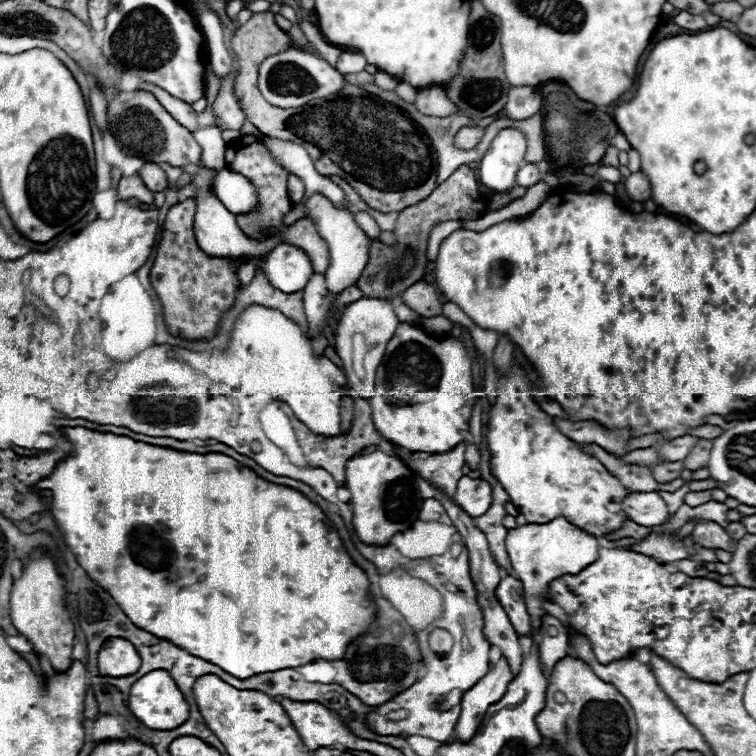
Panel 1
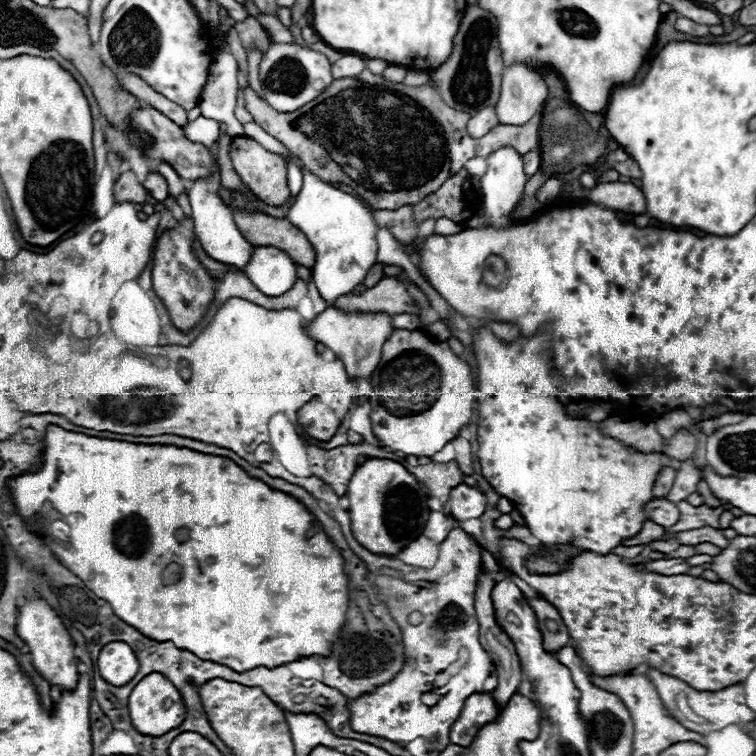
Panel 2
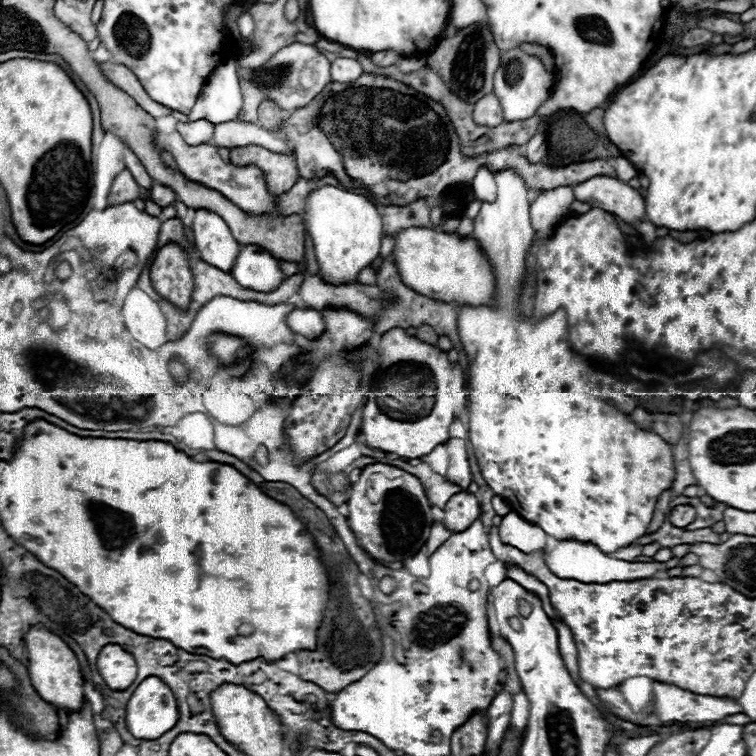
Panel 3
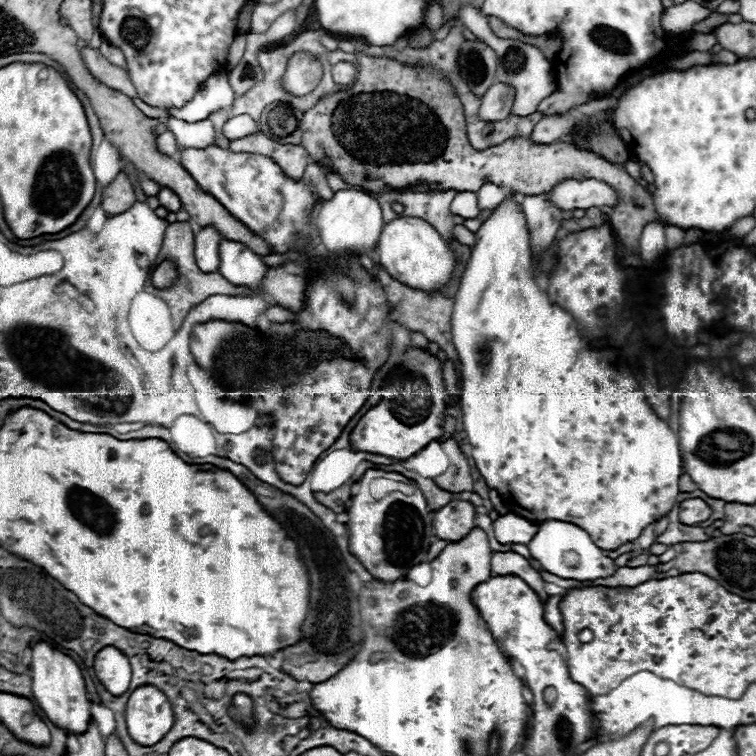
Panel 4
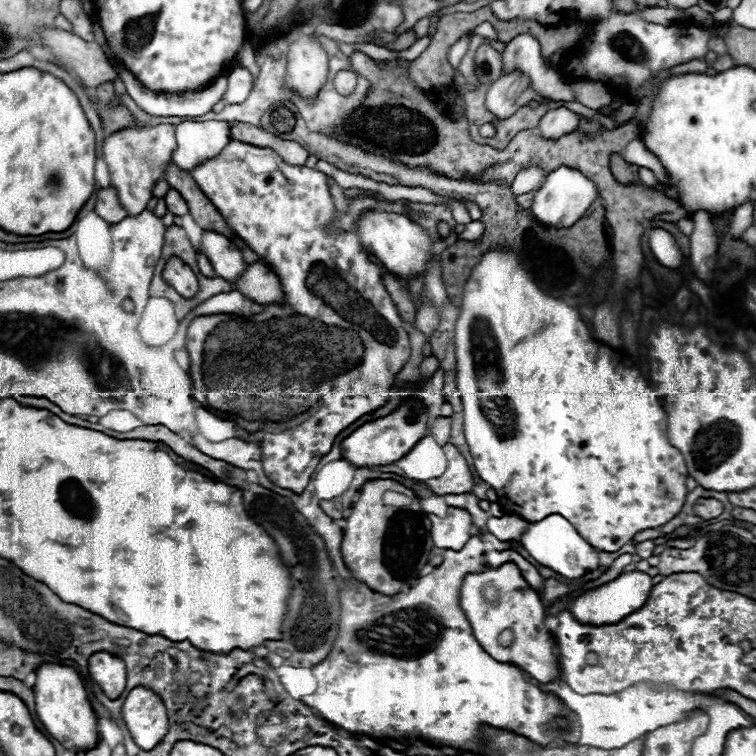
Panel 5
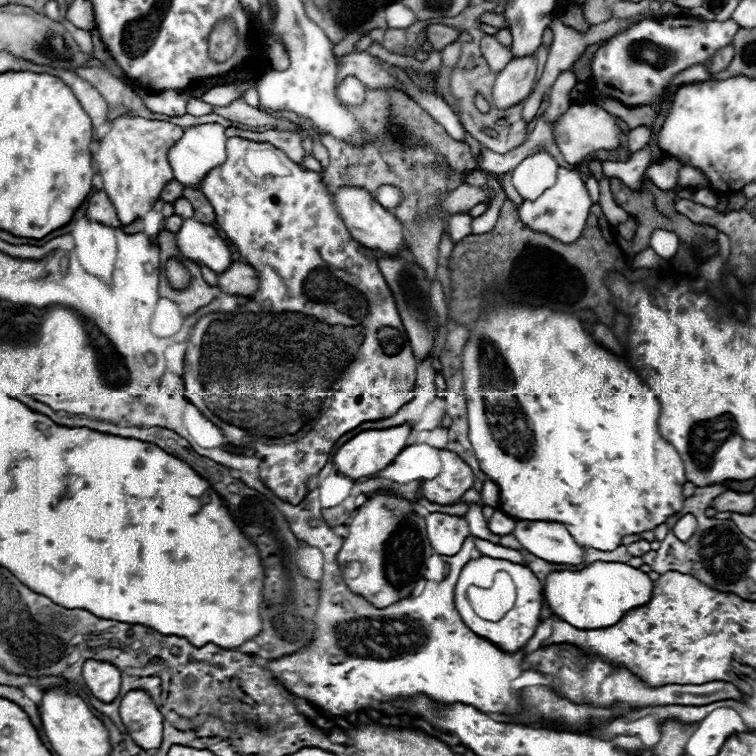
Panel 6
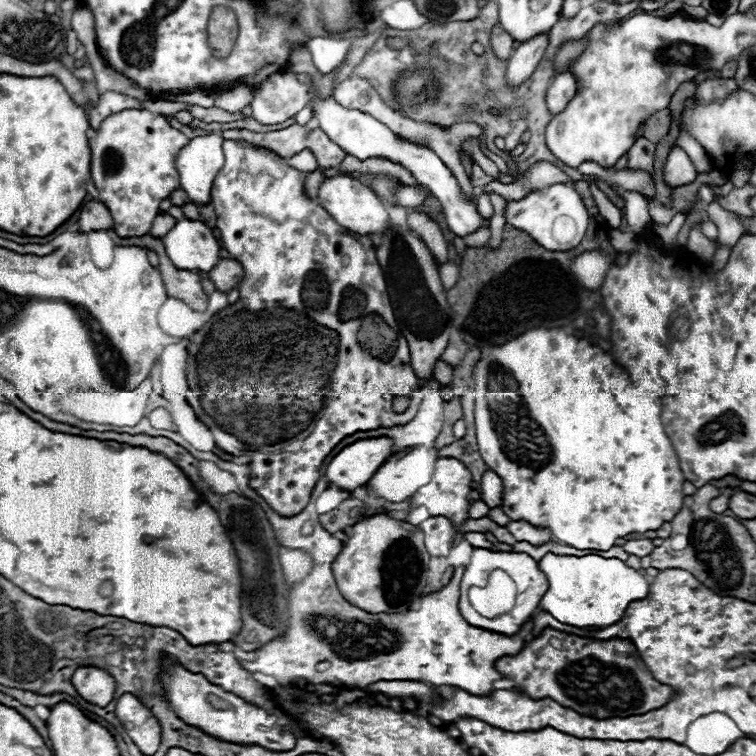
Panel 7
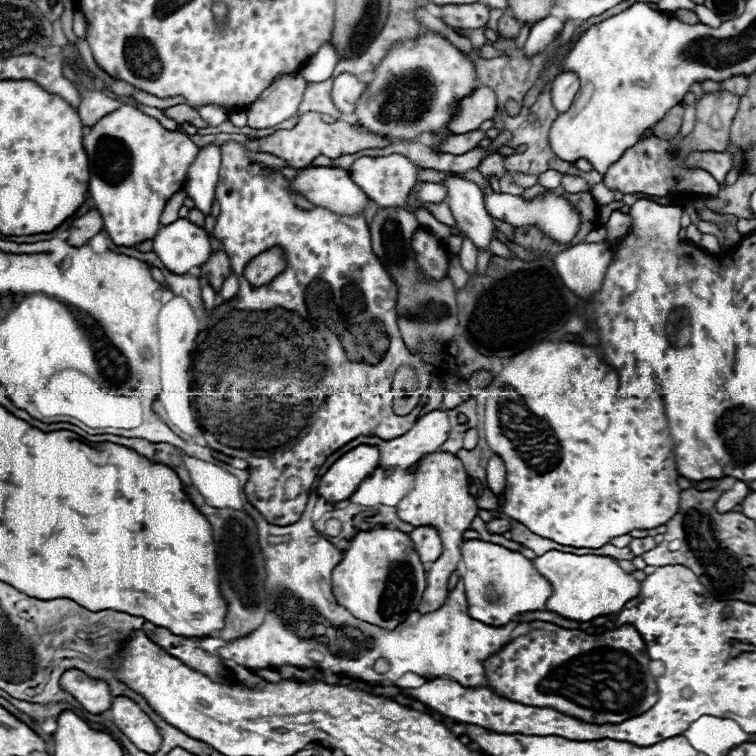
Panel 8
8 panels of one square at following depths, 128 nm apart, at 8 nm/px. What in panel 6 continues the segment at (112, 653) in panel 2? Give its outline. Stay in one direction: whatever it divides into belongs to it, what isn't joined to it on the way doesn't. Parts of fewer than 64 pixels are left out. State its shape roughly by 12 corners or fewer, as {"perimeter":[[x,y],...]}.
{"perimeter":[[86,660],[82,678],[102,702],[120,692],[120,670],[108,662]]}

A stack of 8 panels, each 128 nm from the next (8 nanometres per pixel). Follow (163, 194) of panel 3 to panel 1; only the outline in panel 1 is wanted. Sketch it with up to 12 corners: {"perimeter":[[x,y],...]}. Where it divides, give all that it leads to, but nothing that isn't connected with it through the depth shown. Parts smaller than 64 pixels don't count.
{"perimeter":[[148,164],[138,176],[152,192],[168,188],[166,174],[158,164]]}

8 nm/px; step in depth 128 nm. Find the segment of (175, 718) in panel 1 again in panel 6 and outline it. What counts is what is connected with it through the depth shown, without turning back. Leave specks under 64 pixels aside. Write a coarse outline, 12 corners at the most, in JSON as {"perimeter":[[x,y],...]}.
{"perimeter":[[130,690],[120,718],[144,750],[162,744],[162,714],[144,690]]}

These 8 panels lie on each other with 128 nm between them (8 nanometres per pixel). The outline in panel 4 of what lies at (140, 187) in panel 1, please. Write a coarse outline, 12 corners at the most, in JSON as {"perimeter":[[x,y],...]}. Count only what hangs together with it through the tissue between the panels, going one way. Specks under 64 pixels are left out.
{"perimeter":[[124,172],[102,192],[108,216],[126,212],[136,202]]}

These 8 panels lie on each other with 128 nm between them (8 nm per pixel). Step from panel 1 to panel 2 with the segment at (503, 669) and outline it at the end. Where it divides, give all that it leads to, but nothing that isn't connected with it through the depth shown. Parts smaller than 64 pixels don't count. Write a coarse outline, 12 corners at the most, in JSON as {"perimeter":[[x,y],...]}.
{"perimeter":[[472,694],[450,728],[450,742],[470,746],[498,718],[492,694]]}

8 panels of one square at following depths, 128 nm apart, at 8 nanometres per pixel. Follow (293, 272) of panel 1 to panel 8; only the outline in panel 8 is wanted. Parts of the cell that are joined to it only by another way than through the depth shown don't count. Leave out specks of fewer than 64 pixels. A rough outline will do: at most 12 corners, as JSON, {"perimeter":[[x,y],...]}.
{"perimeter":[[186,218],[162,226],[152,250],[174,274],[212,252],[204,228]]}

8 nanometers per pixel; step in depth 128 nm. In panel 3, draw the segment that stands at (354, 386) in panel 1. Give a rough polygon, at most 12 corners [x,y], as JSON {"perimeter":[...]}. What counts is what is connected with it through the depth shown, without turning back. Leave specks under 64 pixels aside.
{"perimeter":[[294,308],[286,324],[296,334],[318,338],[324,322],[318,310]]}

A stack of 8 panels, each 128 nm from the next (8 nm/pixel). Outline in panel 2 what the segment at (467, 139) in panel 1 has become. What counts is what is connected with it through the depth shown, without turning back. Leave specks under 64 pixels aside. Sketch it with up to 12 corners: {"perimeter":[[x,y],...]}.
{"perimeter":[[484,106],[468,120],[468,134],[480,138],[498,122],[496,108]]}

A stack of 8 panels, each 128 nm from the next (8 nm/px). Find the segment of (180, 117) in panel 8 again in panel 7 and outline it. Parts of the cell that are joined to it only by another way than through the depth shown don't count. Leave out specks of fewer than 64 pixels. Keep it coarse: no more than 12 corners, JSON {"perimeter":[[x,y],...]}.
{"perimeter":[[192,106],[190,114],[198,120],[232,122],[242,118],[240,112],[228,114],[220,108]]}

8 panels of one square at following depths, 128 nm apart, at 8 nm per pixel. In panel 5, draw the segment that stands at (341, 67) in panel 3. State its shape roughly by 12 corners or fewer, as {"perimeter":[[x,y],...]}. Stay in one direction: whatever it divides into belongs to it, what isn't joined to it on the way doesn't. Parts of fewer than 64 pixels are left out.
{"perimeter":[[344,70],[336,74],[334,86],[342,96],[354,92],[358,74]]}

